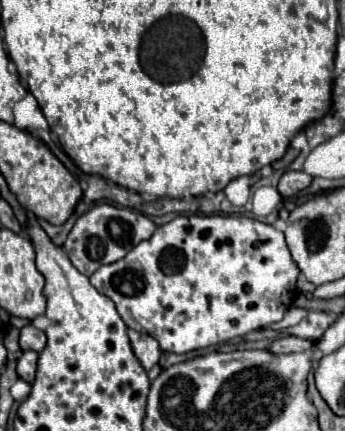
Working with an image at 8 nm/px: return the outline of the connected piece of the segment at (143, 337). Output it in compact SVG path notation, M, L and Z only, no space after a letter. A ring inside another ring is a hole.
M128 331L128 337L130 337L130 343L132 343L132 349L136 353L136 357L140 359L142 367L146 371L150 371L158 361L160 361L160 345L154 337L146 335L146 333L138 333L138 331Z

